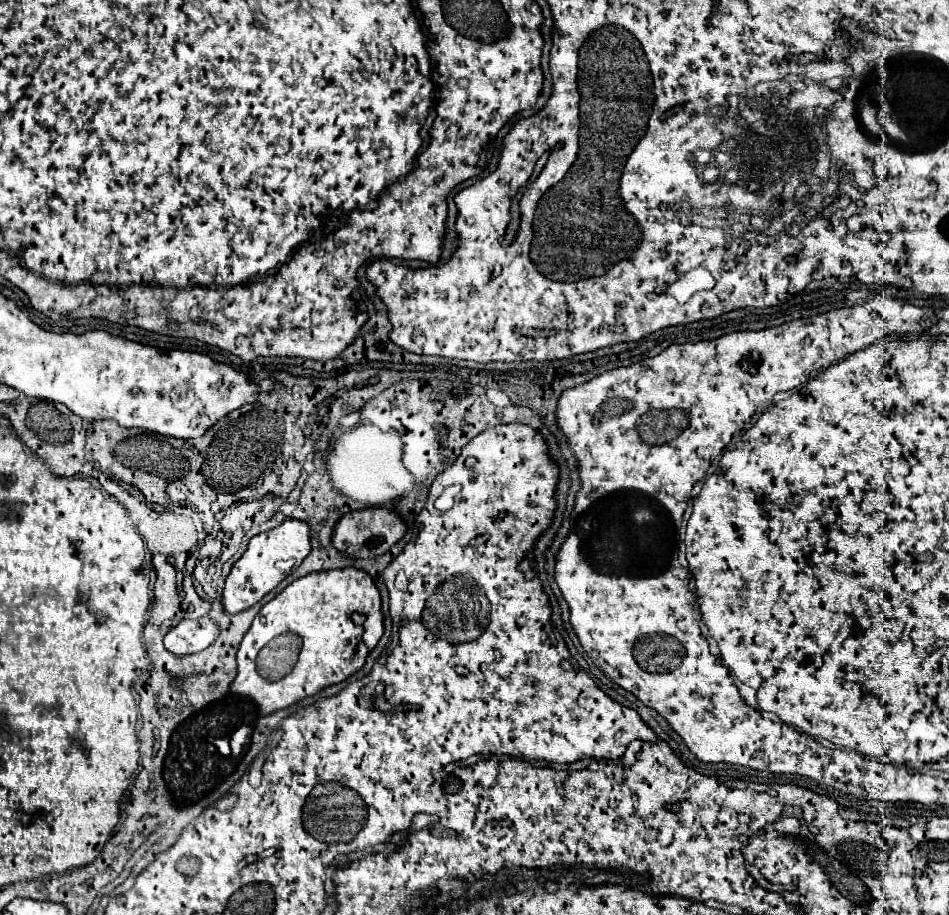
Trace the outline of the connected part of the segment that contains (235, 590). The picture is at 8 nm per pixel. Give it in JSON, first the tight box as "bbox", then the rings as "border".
{"bbox":[223,520,311,614],"border":[[[285,520],[281,526],[261,532],[249,540],[243,556],[233,564],[223,586],[223,612],[239,614],[253,604],[257,604],[265,594],[269,594],[295,566],[299,566],[311,552],[309,526],[299,520]]]}

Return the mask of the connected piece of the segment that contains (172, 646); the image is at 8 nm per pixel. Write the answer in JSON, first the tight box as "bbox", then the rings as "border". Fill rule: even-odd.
{"bbox":[165,616,217,656],"border":[[[207,616],[197,620],[183,620],[165,636],[165,648],[181,656],[193,654],[205,650],[217,638],[217,632],[217,624],[211,622]]]}

